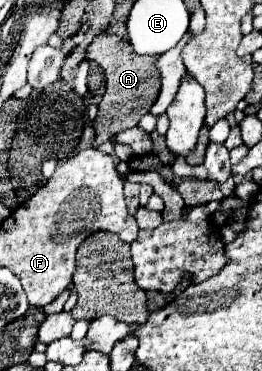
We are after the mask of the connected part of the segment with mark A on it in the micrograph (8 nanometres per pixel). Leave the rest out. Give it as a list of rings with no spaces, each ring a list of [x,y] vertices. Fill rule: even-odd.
[[[102,31],[94,35],[92,43],[86,49],[86,57],[96,61],[106,73],[106,93],[98,105],[98,115],[94,119],[96,141],[94,147],[110,141],[116,133],[132,129],[142,115],[146,115],[160,91],[160,73],[154,65],[156,57],[136,55],[132,47],[116,33]]]

